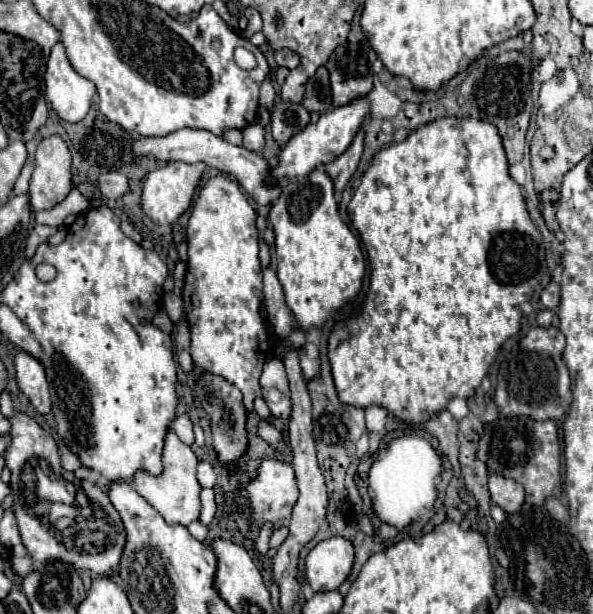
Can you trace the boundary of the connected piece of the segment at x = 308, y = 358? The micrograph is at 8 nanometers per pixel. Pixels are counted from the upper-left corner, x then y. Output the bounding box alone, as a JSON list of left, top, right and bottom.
[300,344,320,380]

